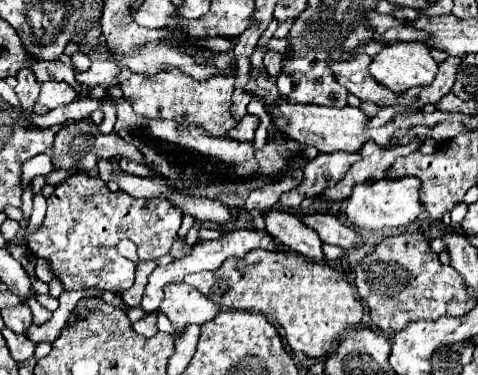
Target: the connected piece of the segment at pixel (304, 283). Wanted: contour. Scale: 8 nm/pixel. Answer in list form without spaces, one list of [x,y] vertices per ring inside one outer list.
[[[250,251],[244,259],[228,259],[218,271],[190,275],[186,281],[218,307],[256,311],[274,317],[274,321],[284,327],[292,351],[318,359],[328,357],[336,341],[358,325],[364,315],[364,305],[354,297],[344,273],[292,251]]]

